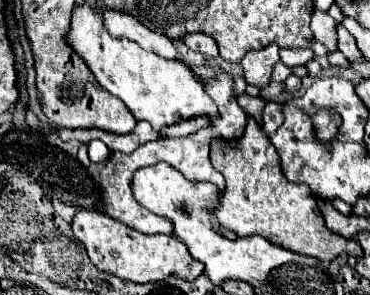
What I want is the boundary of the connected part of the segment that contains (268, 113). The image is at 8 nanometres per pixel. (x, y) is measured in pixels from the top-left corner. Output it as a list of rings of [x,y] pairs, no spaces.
[[[267,101],[265,109],[263,109],[263,121],[265,121],[265,131],[271,135],[279,125],[275,121],[285,121],[283,117],[283,105],[275,103],[275,101]]]

